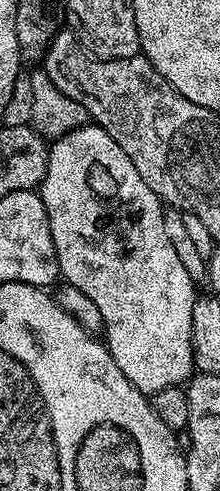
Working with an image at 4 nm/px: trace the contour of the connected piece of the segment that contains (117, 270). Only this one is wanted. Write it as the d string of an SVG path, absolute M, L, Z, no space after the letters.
M95 123L83 125L80 129L67 133L64 137L55 138L48 150L46 175L38 186L38 192L44 200L44 206L48 212L50 235L54 239L56 258L60 264L60 277L67 284L78 287L78 291L82 291L82 295L90 295L90 299L94 299L94 307L98 307L98 311L104 320L102 333L106 338L108 353L122 371L122 375L126 375L129 383L145 395L157 393L171 385L180 385L187 382L194 373L192 320L194 319L194 303L198 296L198 290L196 290L198 285L197 282L190 279L190 275L186 272L186 267L182 267L178 254L175 253L174 247L170 244L169 237L166 236L165 206L162 204L158 194L142 179L142 175L138 175L138 171L134 167L134 163L130 163L126 151L122 151L118 147L118 143L114 143L112 136Z

